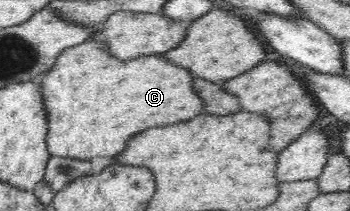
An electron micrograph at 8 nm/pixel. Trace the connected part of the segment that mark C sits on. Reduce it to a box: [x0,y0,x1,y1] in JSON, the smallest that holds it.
[39,40,204,161]

